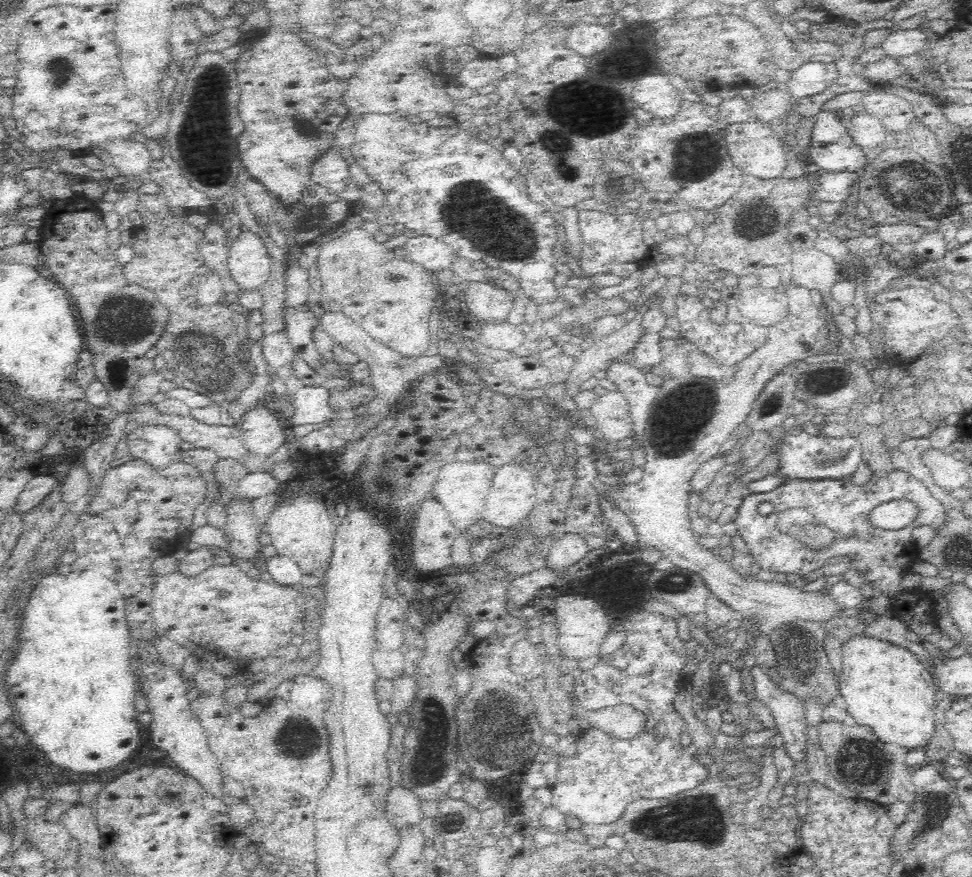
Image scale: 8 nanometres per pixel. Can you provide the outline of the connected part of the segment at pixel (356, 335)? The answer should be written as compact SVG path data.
M325 312L318 319L318 326L322 330L326 331L331 335L333 342L337 346L341 346L344 349L351 351L354 356L357 356L359 361L364 361L368 364L368 369L370 370L370 377L367 383L369 386L374 388L376 394L374 398L366 404L362 409L367 410L368 418L364 418L362 422L357 424L357 428L354 430L353 435L350 439L360 439L364 436L368 436L366 432L370 432L374 426L378 426L382 420L392 416L395 410L395 405L393 405L393 399L401 396L402 392L409 387L413 380L416 380L422 374L430 372L430 370L438 370L438 368L449 369L452 372L459 372L462 365L456 360L455 356L447 357L444 353L440 354L440 351L432 351L423 356L405 358L391 350L390 348L374 341L368 333L360 329L358 325L354 324L352 319L346 317L344 313L337 312Z

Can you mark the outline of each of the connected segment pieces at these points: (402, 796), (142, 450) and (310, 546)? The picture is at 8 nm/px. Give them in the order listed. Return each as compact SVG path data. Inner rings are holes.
M396 785L388 792L388 810L386 816L392 825L398 828L418 825L426 822L421 807L421 799L411 790Z
M139 426L128 436L127 445L130 448L130 458L146 461L154 469L166 468L172 461L176 460L176 452L180 449L180 435L172 428L165 426Z
M315 493L298 494L294 498L278 503L268 514L263 530L270 534L271 545L274 546L278 555L284 554L287 558L292 558L300 566L304 575L324 576L332 558L335 525L331 520L333 513L328 509L330 503L318 502L316 498L320 500L320 496L316 496ZM278 540L282 548L278 548Z

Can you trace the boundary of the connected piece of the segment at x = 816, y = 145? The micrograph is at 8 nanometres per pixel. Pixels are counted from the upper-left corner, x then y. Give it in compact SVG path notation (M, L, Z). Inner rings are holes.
M818 112L812 132L812 146L806 160L808 165L824 168L826 172L856 172L866 166L866 156L848 135L846 124L838 120L840 114L835 112Z

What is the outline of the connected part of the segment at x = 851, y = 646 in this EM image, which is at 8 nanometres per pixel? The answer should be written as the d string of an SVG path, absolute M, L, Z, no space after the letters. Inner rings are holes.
M854 636L843 646L843 667L838 674L841 703L848 711L849 721L860 726L870 727L874 735L883 743L898 744L902 748L926 748L935 735L935 705L939 695L930 671L920 663L912 651L898 645L889 644L874 638Z

